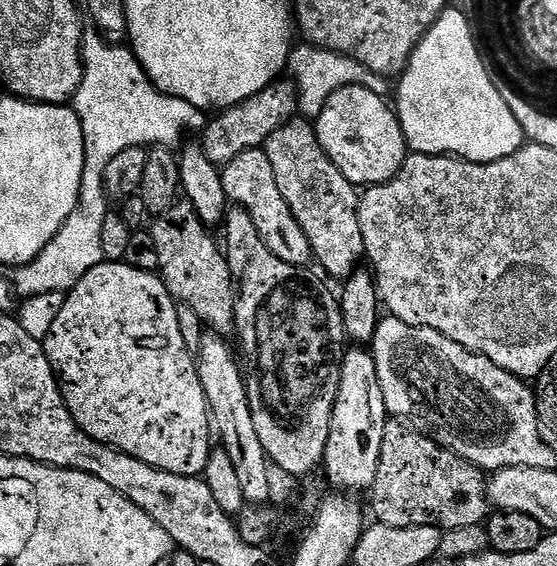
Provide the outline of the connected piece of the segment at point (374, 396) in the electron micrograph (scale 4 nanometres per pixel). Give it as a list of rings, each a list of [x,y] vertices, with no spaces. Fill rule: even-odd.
[[[348,347],[343,353],[341,382],[337,390],[337,402],[333,406],[331,433],[321,465],[332,489],[359,494],[355,492],[366,493],[375,485],[377,466],[381,462],[381,441],[385,438],[388,419],[385,394],[381,394],[381,378],[377,378],[375,357],[366,347]]]

